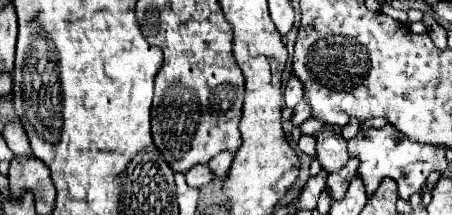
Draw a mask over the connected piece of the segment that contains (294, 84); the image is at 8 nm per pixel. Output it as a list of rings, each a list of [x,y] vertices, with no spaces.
[[[291,75],[289,81],[285,83],[285,101],[287,101],[287,107],[295,107],[301,99],[303,99],[303,83]]]

